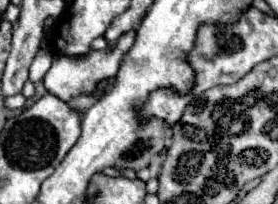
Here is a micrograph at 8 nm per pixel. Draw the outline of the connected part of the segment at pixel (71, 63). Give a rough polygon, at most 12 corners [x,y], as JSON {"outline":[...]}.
{"outline":[[132,30],[114,50],[82,58],[54,54],[44,76],[46,90],[68,102],[92,92],[96,82],[114,78]]}

